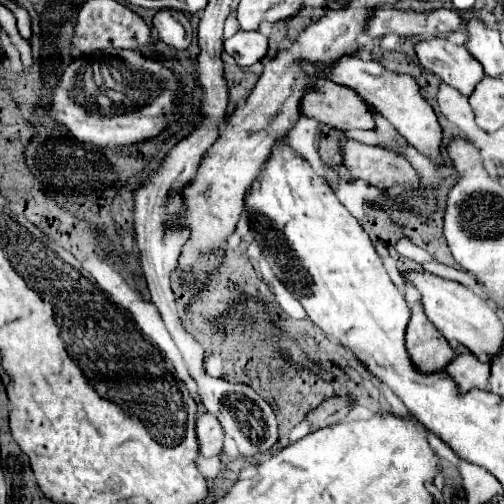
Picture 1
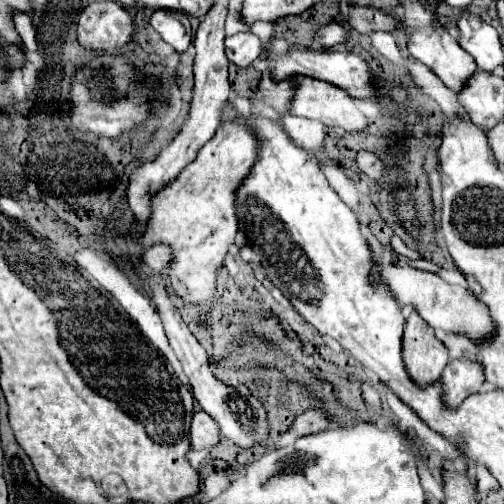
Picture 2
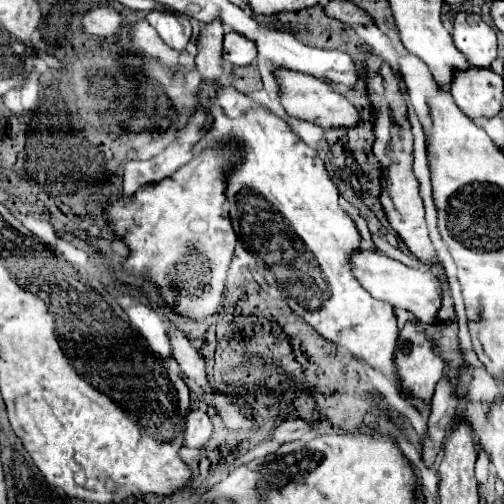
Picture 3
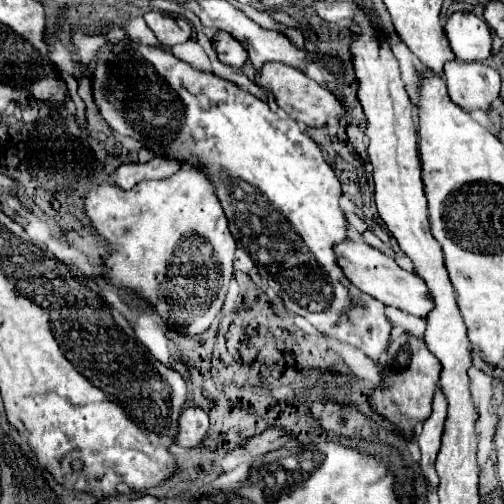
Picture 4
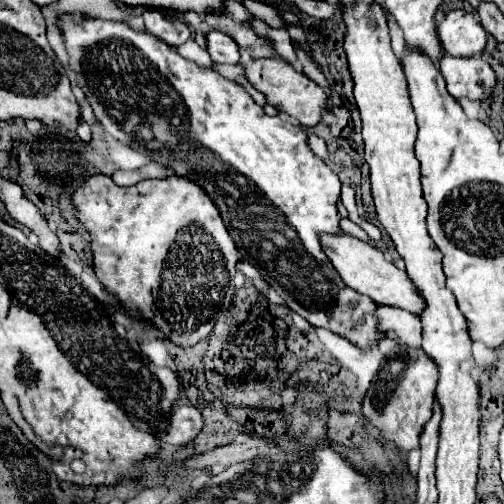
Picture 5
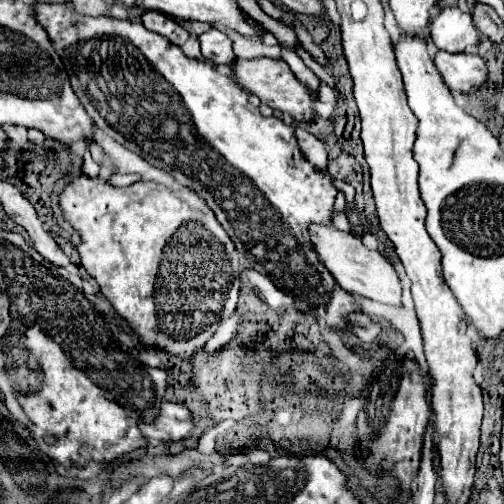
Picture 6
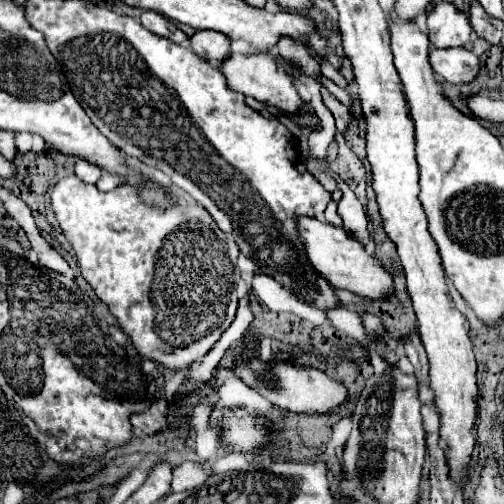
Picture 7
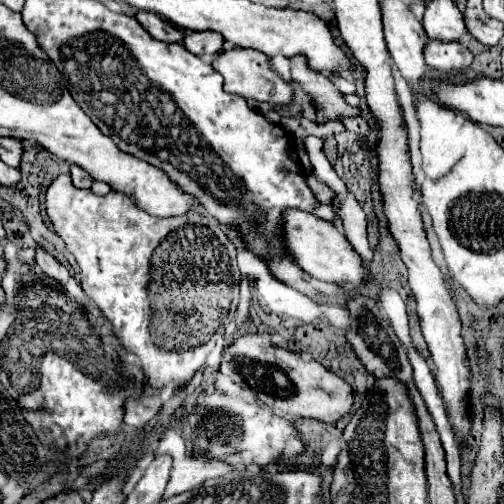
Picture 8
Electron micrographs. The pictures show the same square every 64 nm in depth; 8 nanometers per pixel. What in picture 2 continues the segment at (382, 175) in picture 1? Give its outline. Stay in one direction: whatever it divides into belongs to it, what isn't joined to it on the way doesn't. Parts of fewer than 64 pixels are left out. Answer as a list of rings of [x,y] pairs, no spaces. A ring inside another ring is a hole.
[[[358,152],[358,166],[364,170],[370,178],[380,178],[382,176],[382,162],[376,158],[374,152]]]

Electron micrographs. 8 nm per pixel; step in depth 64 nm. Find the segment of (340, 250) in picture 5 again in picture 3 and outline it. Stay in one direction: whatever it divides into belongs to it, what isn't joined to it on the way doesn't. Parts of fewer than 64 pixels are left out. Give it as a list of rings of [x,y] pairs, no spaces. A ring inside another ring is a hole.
[[[376,250],[352,252],[350,268],[352,268],[354,278],[374,298],[390,302],[394,308],[404,308],[410,314],[414,314],[414,318],[418,318],[426,324],[436,324],[436,312],[440,308],[442,284],[428,270],[412,270],[412,268],[404,266],[402,262],[392,260],[392,258],[384,256],[382,252],[376,252]]]

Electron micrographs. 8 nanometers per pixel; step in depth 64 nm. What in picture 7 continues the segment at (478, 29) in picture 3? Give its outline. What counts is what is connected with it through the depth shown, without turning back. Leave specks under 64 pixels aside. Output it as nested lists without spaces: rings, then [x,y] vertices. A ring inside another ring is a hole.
[[[438,2],[428,12],[428,38],[436,48],[464,46],[470,42],[472,28],[468,16],[452,2]]]

